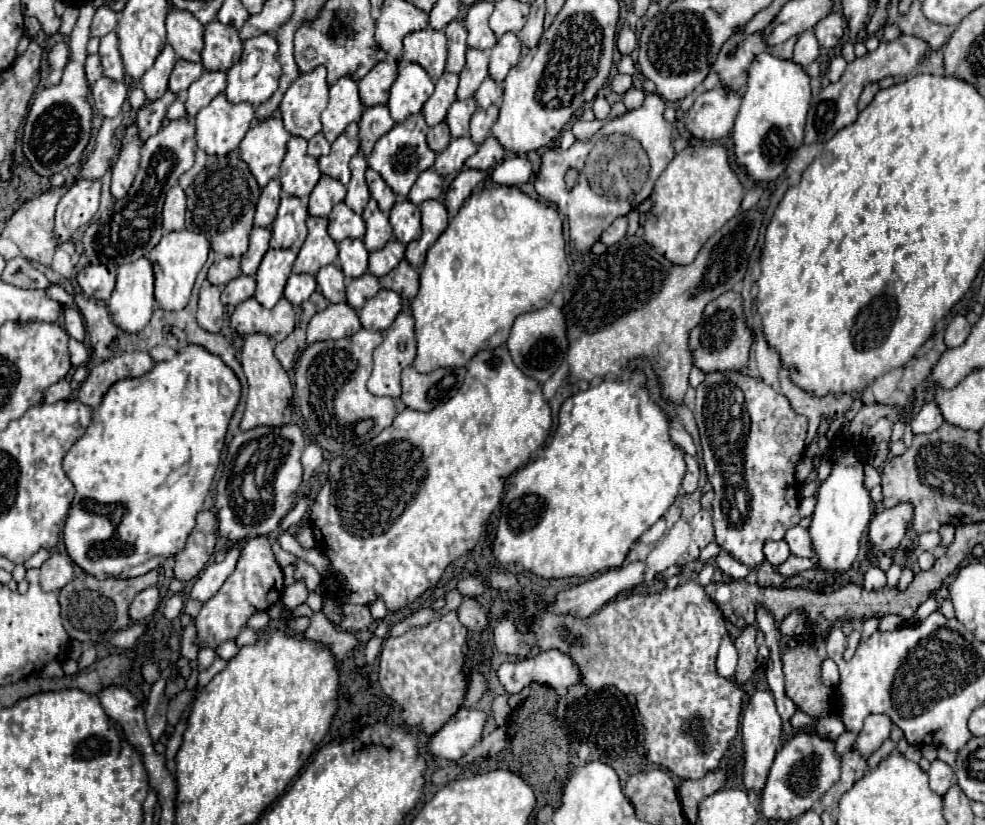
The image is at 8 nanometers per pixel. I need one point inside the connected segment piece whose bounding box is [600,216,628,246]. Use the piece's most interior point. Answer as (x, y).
(617, 229)

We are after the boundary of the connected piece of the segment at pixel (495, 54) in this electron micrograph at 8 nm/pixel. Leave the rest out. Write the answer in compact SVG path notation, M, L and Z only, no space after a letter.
M506 32L502 38L498 38L490 54L490 78L494 78L496 82L502 82L510 72L510 68L518 64L520 50L522 46L514 32Z

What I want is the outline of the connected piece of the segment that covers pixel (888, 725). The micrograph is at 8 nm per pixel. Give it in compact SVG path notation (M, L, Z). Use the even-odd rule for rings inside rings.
M870 714L864 720L864 728L858 734L858 738L856 738L852 748L856 752L860 752L862 758L868 758L890 736L890 730L892 730L892 722L890 722L888 716L884 716L884 714Z

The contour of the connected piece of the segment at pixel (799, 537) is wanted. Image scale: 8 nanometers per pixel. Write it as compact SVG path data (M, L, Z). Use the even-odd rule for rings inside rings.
M792 526L790 530L786 530L784 540L788 542L788 546L790 546L790 552L792 552L792 554L796 554L796 556L806 556L806 558L810 558L810 556L812 556L808 530L804 530L804 528L800 528L800 526Z

